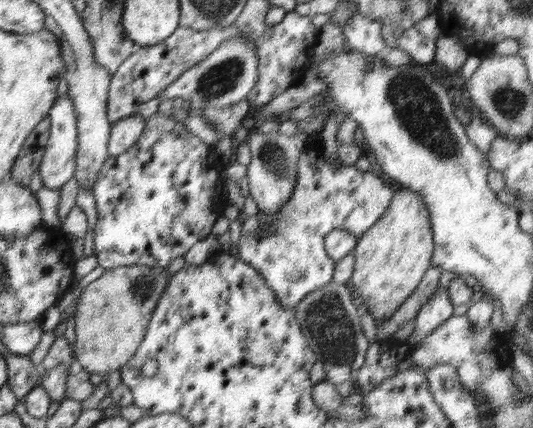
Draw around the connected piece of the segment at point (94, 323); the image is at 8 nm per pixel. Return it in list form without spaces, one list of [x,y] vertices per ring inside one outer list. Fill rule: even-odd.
[[[119,266],[107,269],[81,292],[74,314],[74,355],[94,378],[119,370],[136,354],[155,306],[171,278],[167,275],[167,267]]]

